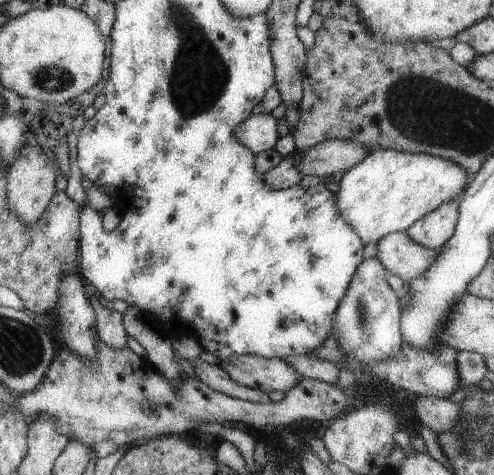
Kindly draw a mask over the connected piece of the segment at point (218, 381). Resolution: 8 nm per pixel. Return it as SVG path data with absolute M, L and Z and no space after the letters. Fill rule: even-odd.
M199 356L191 360L191 364L196 378L219 393L253 403L272 402L270 394L234 382L234 379L218 364L206 363Z

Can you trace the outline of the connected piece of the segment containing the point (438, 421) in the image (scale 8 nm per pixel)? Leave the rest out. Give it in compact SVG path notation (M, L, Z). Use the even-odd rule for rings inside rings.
M430 395L418 397L414 410L416 410L418 420L438 434L440 431L452 430L458 415L461 414L460 405L449 399Z

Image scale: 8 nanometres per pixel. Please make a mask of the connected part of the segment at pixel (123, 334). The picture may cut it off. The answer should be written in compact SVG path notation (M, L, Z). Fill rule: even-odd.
M100 294L89 296L89 301L95 312L99 339L115 349L128 347L128 334L123 325L123 316L115 309L104 306Z

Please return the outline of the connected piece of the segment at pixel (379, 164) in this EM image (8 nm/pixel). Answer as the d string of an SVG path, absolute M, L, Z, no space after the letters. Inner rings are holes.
M394 149L375 150L344 173L339 184L340 189L335 192L335 205L365 245L377 244L388 233L407 231L414 222L438 208L443 202L457 198L468 186L469 176L470 173L462 165L428 153L409 153Z

